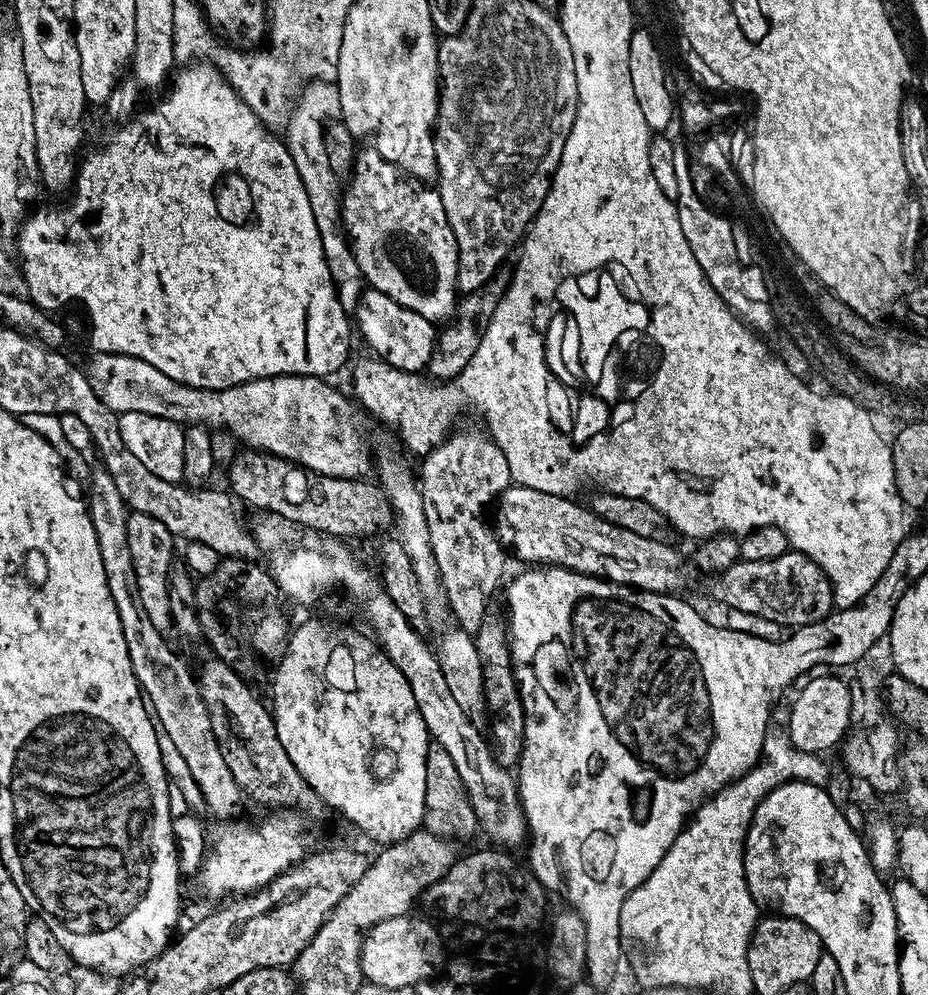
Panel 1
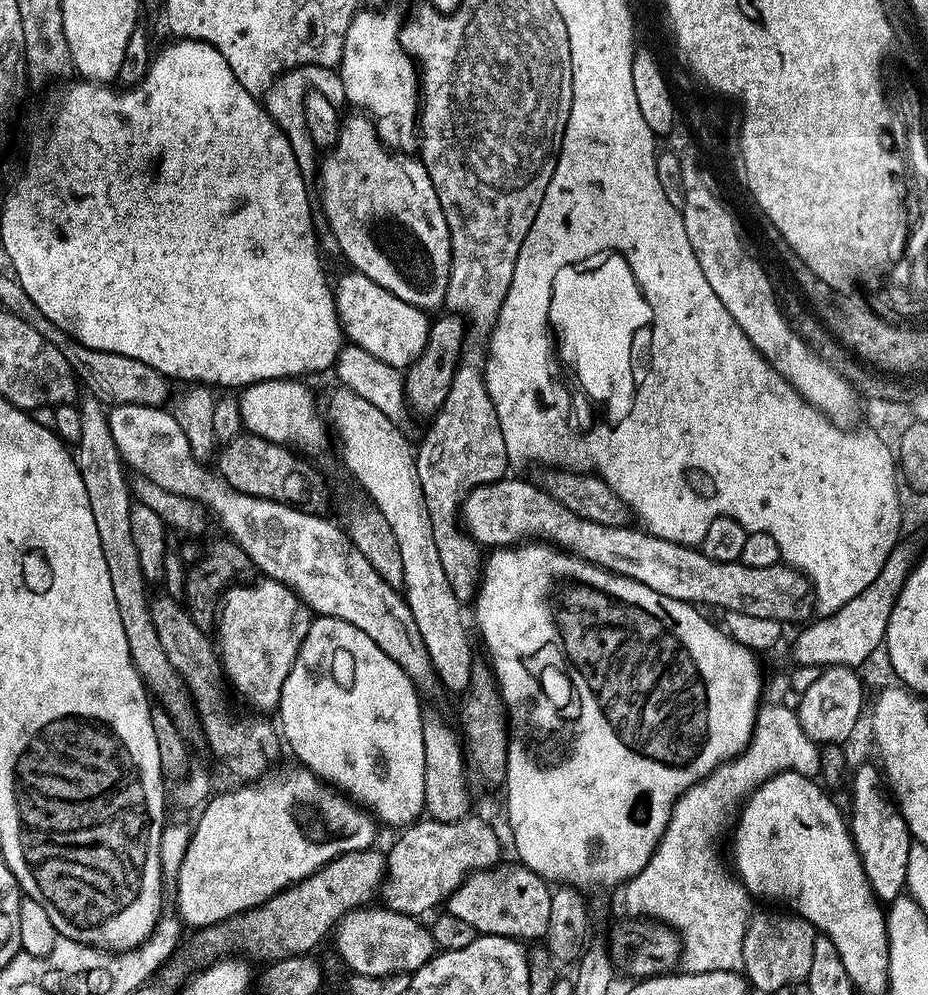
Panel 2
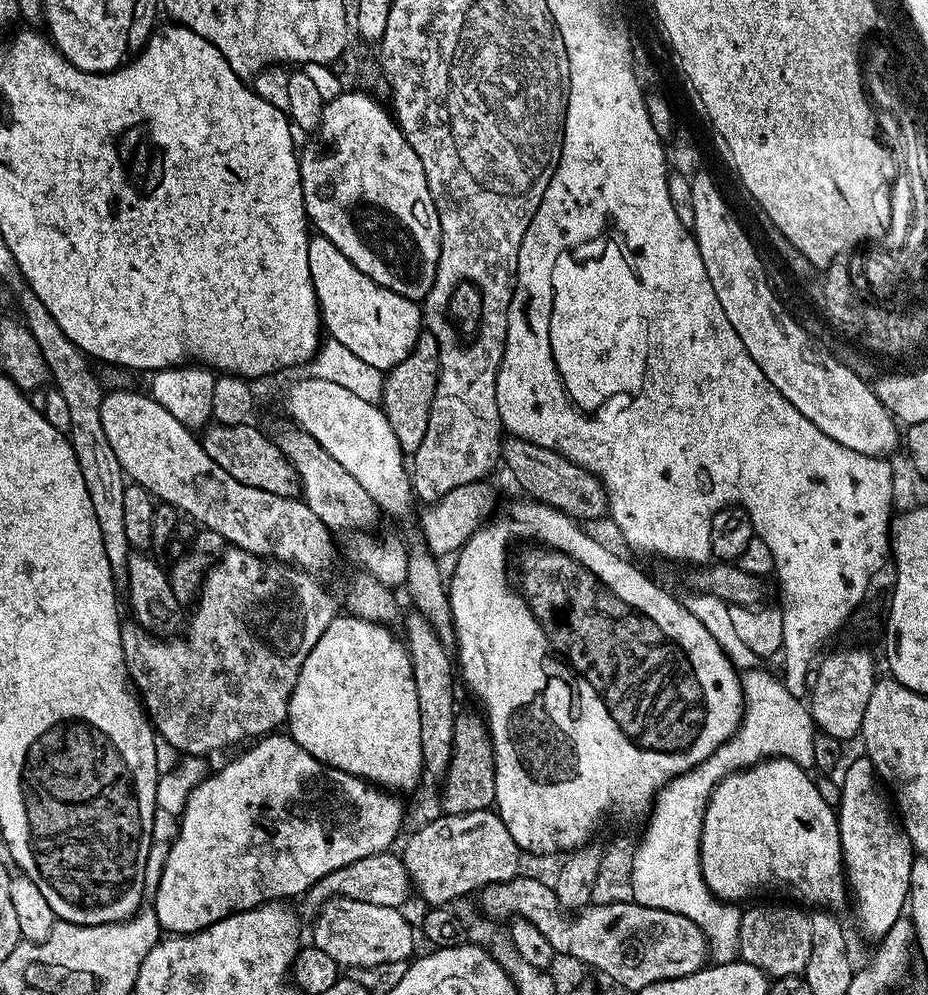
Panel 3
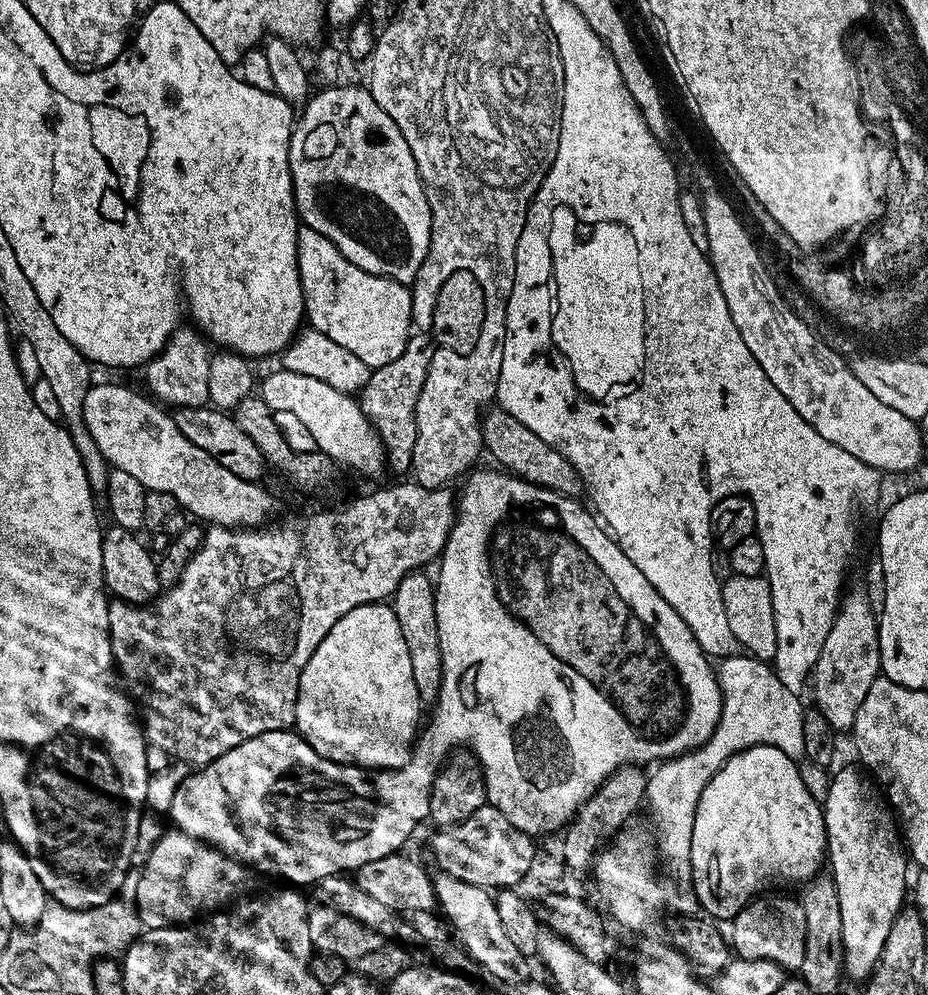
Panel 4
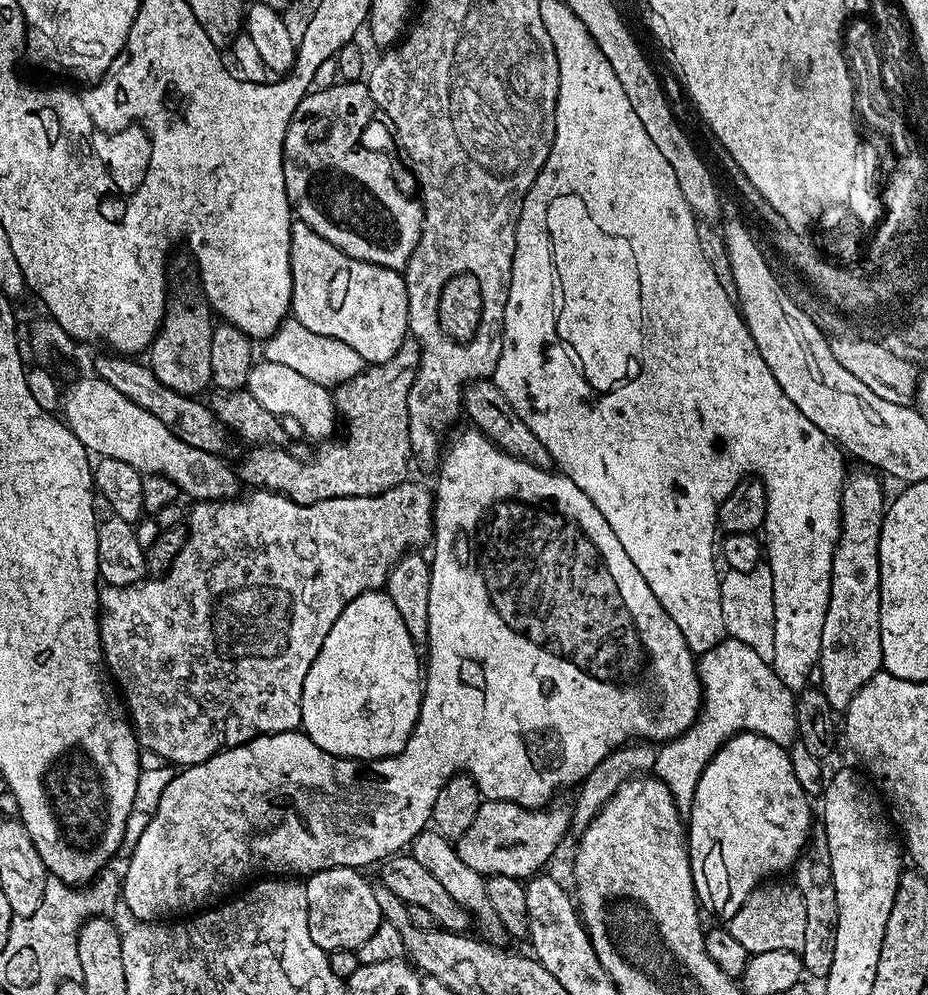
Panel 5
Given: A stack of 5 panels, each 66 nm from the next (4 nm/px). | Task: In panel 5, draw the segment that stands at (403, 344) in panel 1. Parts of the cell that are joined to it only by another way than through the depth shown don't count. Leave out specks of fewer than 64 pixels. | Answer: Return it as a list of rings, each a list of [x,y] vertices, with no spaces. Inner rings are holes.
[[[296,222],[292,226],[291,315],[314,334],[346,342],[346,346],[351,346],[362,357],[365,365],[381,364],[394,358],[405,340],[409,339],[408,284],[397,269],[350,258],[350,254],[326,242],[326,238],[322,238],[309,224]]]

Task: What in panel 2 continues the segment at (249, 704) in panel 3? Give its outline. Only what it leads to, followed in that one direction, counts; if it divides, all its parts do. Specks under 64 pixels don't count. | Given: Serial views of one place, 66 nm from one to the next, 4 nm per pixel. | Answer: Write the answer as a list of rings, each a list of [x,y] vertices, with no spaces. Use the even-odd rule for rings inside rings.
[[[260,578],[257,584],[244,583],[248,582],[229,587],[219,601],[218,655],[227,683],[232,683],[257,713],[268,714],[271,708],[279,709],[280,691],[314,616],[292,589],[276,580]]]

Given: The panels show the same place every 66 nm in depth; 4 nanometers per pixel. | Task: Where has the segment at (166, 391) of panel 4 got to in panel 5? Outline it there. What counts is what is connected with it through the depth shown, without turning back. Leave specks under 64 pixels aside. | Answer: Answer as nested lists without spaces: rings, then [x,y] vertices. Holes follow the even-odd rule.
[[[173,259],[167,265],[168,302],[164,322],[150,349],[150,367],[158,381],[170,390],[195,397],[204,387],[212,384],[210,348],[214,327],[214,313],[200,284],[200,271],[191,259]]]

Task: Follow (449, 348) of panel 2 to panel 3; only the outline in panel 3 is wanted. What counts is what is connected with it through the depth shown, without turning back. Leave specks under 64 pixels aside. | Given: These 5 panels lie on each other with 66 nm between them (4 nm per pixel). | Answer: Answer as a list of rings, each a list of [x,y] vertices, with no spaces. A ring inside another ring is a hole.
[[[421,334],[416,340],[416,344],[410,350],[410,354],[406,358],[402,358],[402,362],[398,362],[398,366],[394,366],[384,377],[384,395],[382,397],[382,407],[386,418],[390,422],[390,426],[394,428],[394,434],[398,436],[398,442],[402,446],[405,454],[411,454],[418,450],[418,446],[422,446],[422,438],[426,438],[426,422],[430,416],[430,406],[434,402],[434,390],[438,386],[438,378],[440,377],[440,346],[436,343],[431,335]]]

